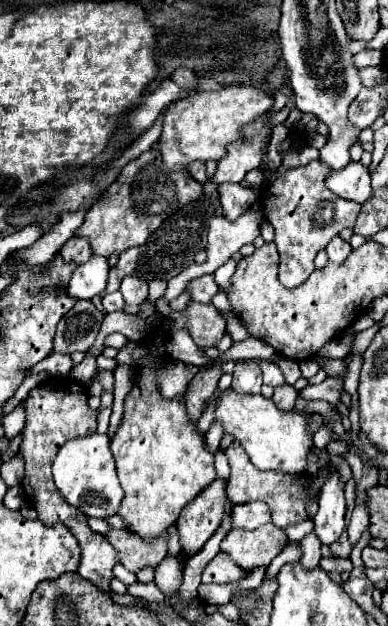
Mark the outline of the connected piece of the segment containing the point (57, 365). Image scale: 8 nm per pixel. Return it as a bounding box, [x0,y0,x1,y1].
[27,352,72,377]

